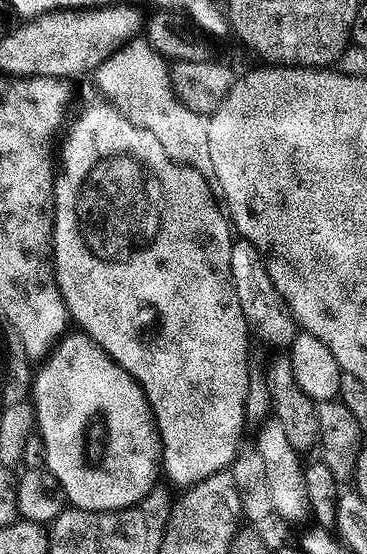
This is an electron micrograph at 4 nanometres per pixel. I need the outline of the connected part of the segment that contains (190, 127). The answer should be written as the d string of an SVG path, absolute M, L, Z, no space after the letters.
M137 38L122 45L94 73L96 84L105 101L117 108L127 120L142 130L150 130L162 150L176 164L185 164L187 168L198 170L198 174L211 178L214 174L214 162L210 162L210 134L208 116L187 109L172 89L169 78L169 65L165 57L149 46L147 39Z

